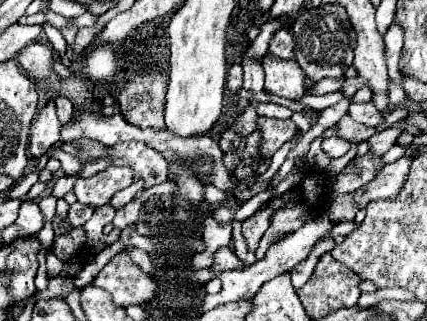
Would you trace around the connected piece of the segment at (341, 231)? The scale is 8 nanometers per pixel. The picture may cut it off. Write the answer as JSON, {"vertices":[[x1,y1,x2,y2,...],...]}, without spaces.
{"vertices":[[349,220,349,222,339,222,337,226,333,226,333,232,329,234,329,238,335,238,335,236,347,236,349,232,353,232,357,228,357,222,355,220]]}

